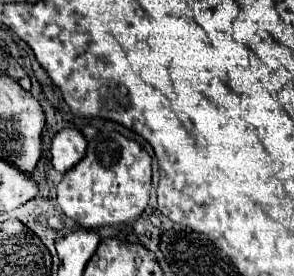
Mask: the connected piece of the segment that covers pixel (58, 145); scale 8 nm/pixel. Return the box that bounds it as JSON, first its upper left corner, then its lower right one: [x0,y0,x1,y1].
[51,129,87,175]

